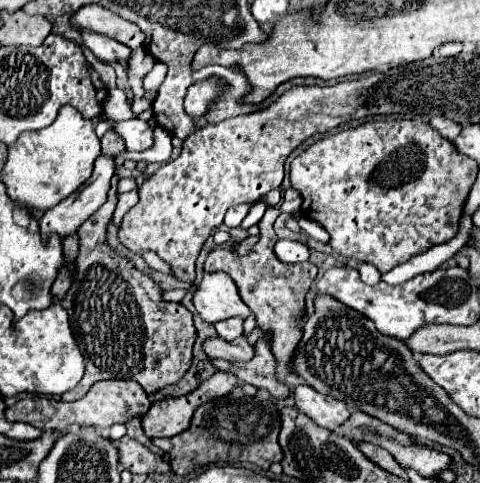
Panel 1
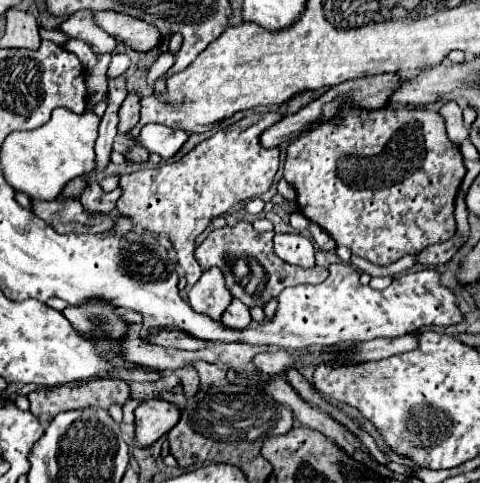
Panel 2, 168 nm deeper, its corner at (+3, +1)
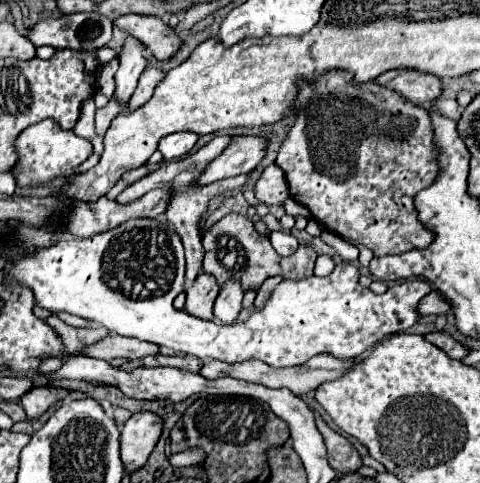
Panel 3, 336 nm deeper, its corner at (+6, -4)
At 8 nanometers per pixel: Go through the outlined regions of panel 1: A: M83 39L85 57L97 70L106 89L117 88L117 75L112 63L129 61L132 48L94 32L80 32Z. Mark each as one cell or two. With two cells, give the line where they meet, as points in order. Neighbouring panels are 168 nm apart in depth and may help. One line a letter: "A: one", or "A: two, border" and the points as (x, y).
A: two, border (85, 48), (102, 61), (111, 64)

